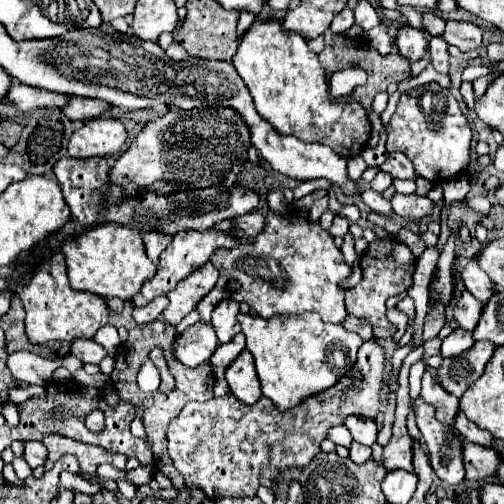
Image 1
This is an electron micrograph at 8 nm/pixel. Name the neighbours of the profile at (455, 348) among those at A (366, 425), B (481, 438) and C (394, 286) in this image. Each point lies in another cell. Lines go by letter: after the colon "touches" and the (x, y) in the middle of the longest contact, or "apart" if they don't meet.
A: apart
B: apart
C: apart

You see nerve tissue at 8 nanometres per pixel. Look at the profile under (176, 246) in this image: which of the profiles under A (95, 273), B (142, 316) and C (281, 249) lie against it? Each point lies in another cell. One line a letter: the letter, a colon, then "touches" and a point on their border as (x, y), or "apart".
A: touches (144, 283)
B: touches (151, 300)
C: touches (226, 247)

